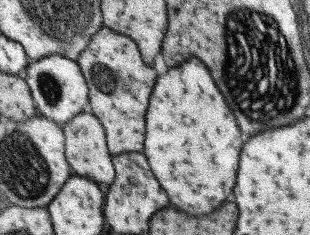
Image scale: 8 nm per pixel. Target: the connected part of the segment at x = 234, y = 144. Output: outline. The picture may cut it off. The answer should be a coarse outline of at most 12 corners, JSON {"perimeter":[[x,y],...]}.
{"perimeter":[[204,64],[156,78],[144,156],[168,205],[208,215],[242,134]]}

